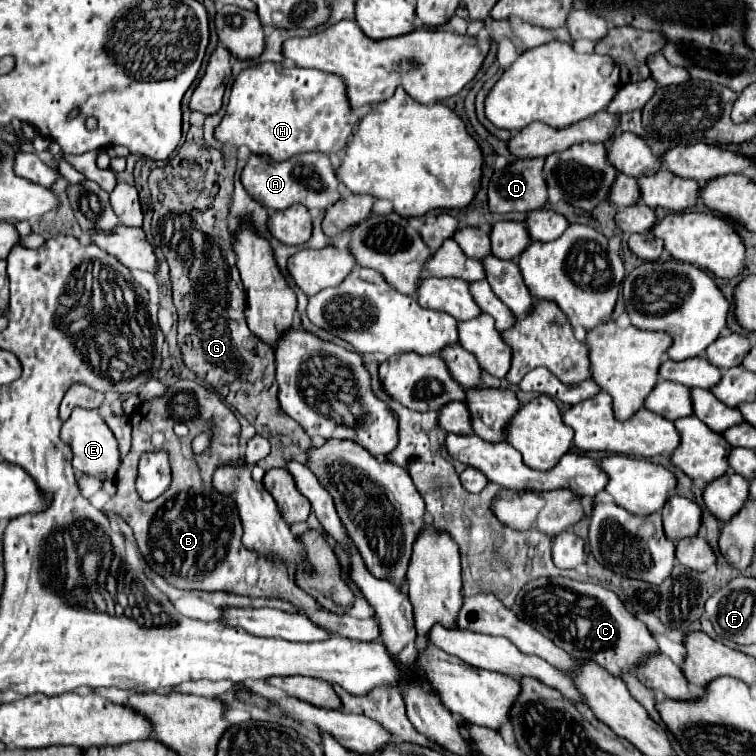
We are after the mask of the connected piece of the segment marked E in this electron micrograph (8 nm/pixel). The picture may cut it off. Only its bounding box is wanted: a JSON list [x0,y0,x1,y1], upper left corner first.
[60,407,120,477]

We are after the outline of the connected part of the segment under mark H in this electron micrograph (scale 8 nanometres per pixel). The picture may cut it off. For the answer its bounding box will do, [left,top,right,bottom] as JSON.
[216,63,358,161]

